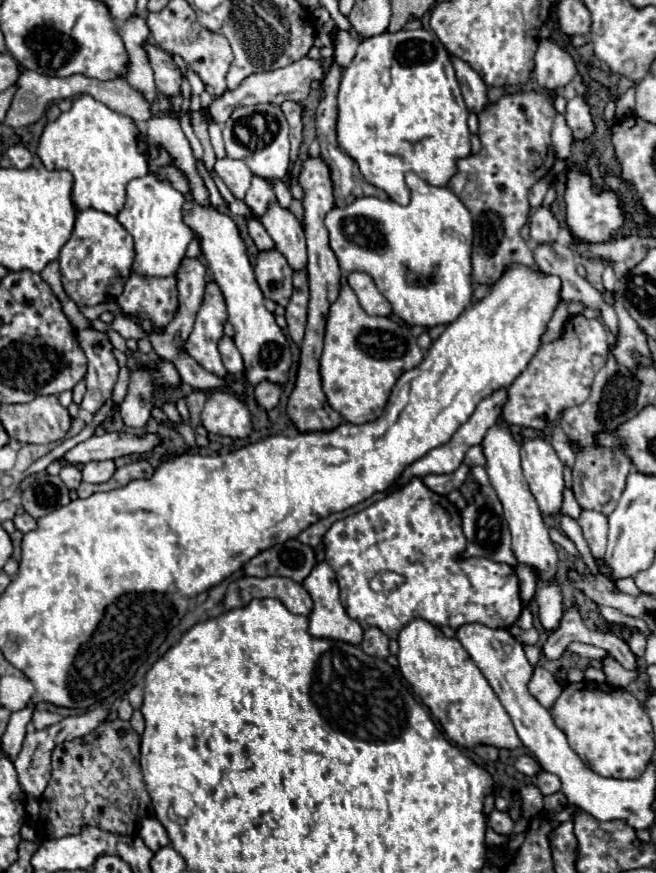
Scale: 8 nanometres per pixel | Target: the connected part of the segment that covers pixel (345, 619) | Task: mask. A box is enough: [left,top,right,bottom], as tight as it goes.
[303,562,363,644]

